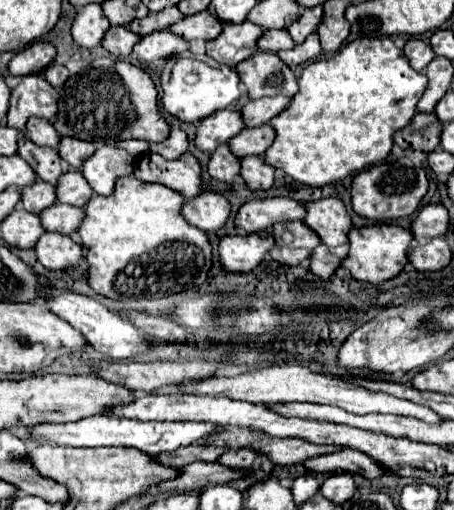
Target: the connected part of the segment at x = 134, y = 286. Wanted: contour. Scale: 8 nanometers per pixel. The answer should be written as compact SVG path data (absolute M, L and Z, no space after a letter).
M133 176L119 178L111 196L93 194L85 206L85 218L77 228L81 246L85 248L85 260L89 264L87 284L101 296L111 300L121 298L167 298L183 290L199 288L211 268L211 244L203 230L191 226L181 216L185 198L163 184L147 184Z

